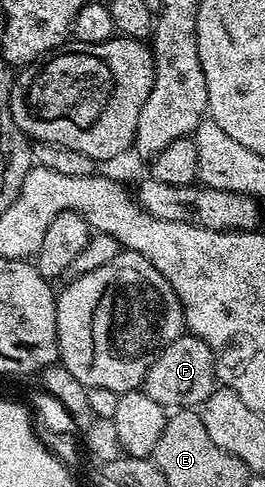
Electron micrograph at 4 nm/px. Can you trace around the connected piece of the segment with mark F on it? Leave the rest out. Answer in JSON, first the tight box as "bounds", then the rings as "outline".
{"bounds":[141,332,216,410],"outline":[[[186,332],[153,359],[141,389],[166,410],[178,410],[200,407],[216,387],[213,349],[203,339]]]}

